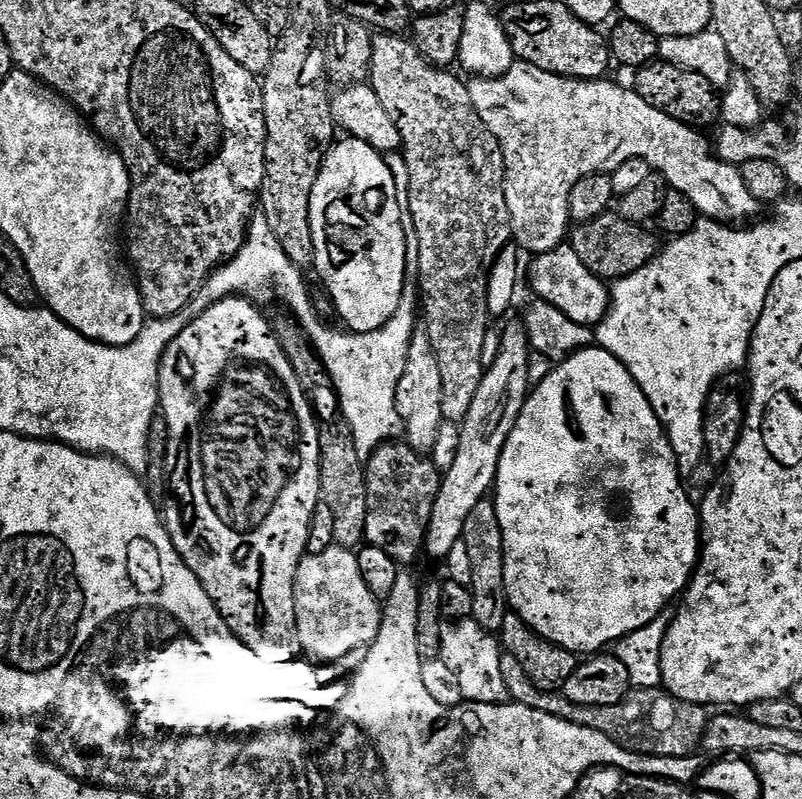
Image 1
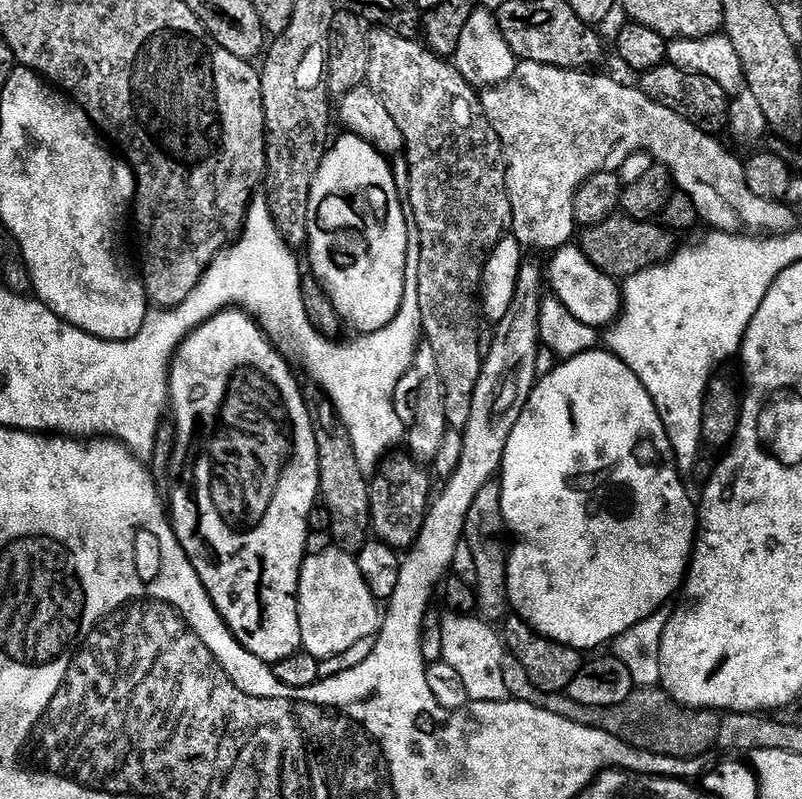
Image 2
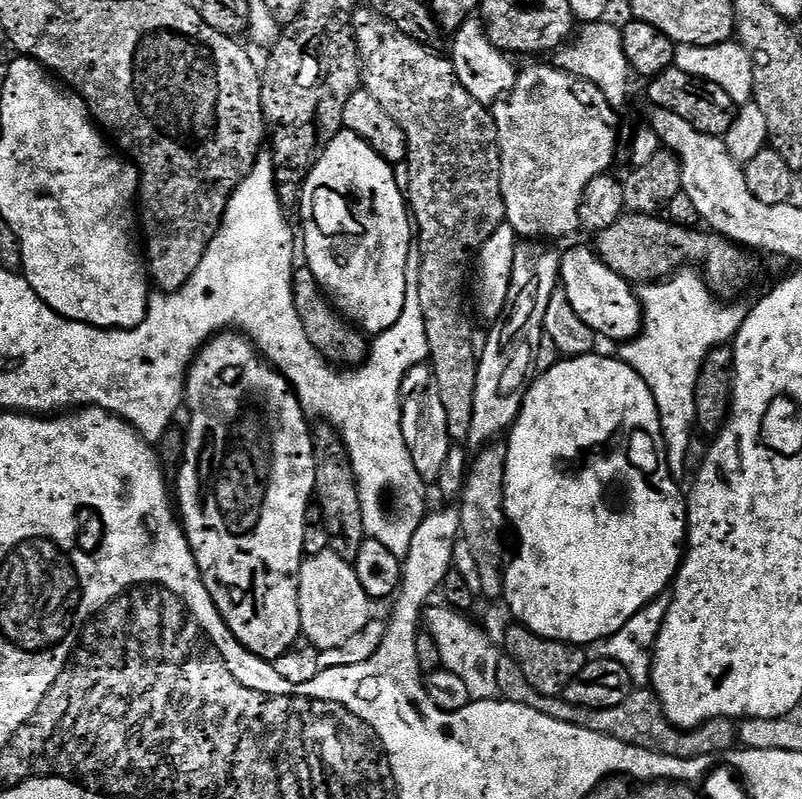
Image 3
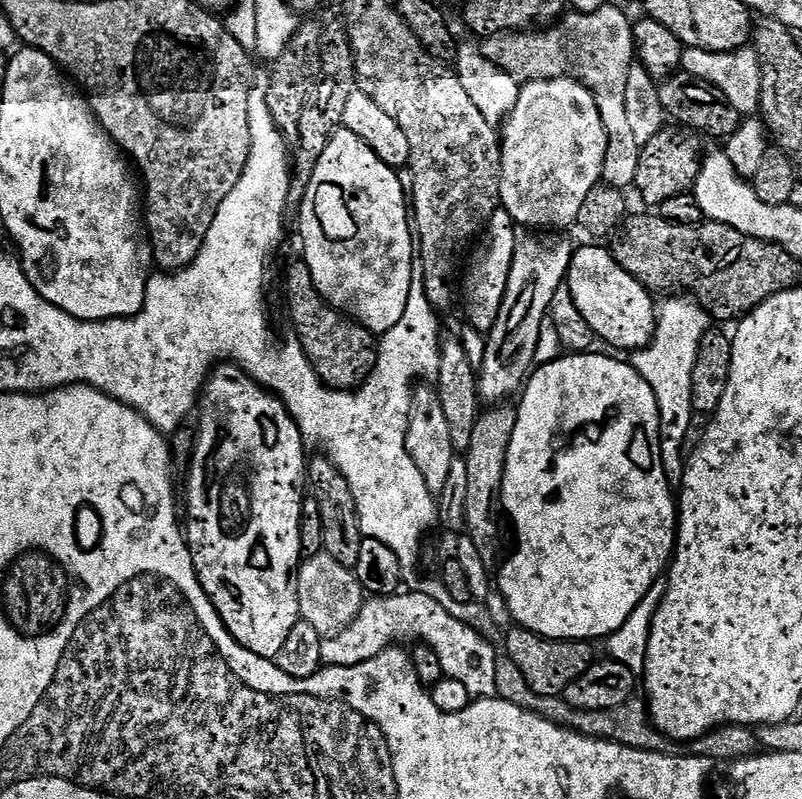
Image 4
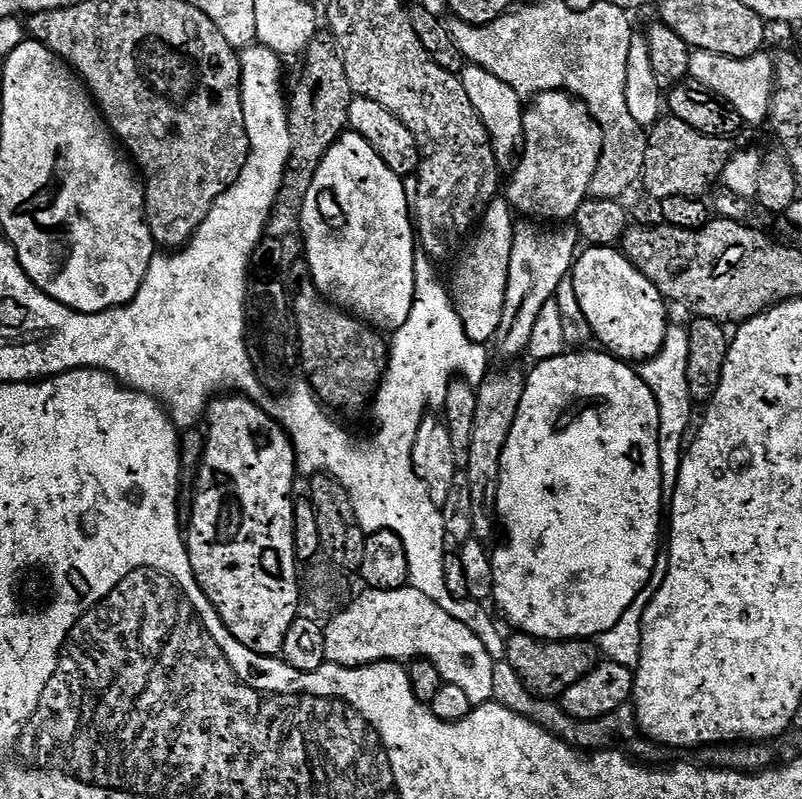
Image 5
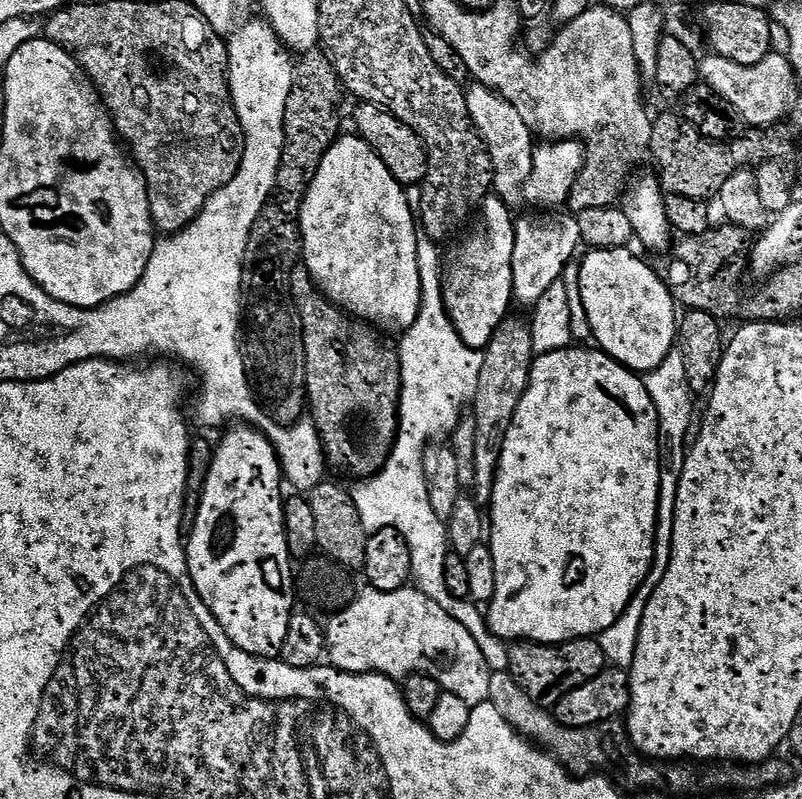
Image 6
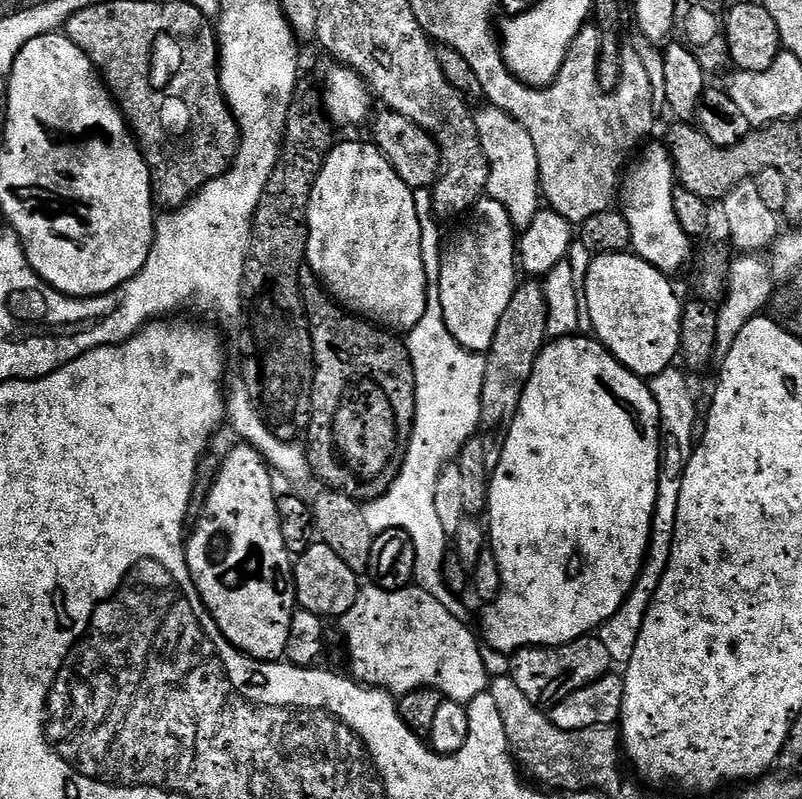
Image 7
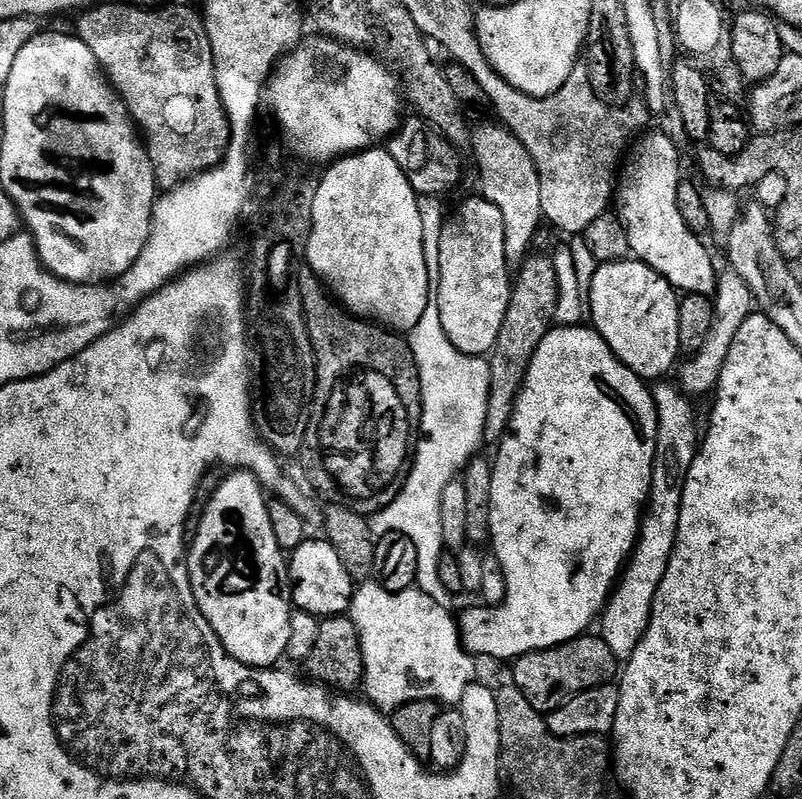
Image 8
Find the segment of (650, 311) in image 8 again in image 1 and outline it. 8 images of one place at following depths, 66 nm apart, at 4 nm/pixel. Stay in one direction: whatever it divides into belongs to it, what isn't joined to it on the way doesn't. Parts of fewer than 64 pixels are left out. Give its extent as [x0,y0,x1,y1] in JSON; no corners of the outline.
[532,246,610,326]

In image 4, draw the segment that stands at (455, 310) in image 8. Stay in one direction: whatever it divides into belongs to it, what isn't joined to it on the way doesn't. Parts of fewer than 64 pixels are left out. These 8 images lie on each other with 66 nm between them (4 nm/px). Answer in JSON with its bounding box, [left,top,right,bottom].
[462,210,518,334]

